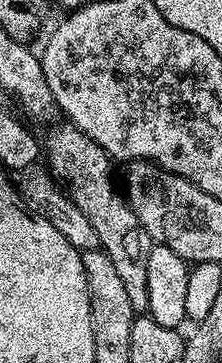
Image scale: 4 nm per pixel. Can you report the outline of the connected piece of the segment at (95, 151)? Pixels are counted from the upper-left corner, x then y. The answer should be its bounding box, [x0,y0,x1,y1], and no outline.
[44,122,152,313]

